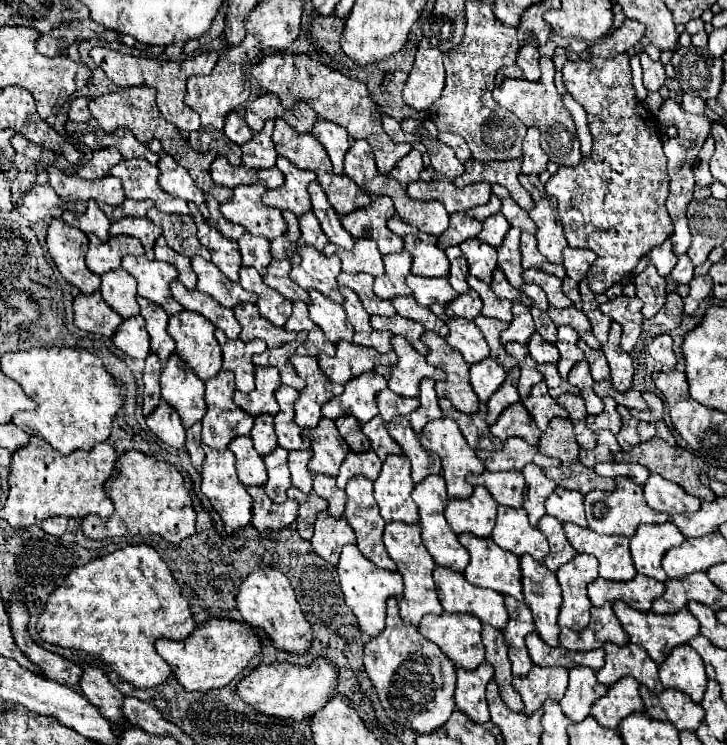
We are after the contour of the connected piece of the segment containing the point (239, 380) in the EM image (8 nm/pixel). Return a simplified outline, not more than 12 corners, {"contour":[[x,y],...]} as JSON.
{"contour":[[220,329],[222,367],[236,375],[238,391],[254,389],[252,355],[262,353],[266,343],[230,341]]}

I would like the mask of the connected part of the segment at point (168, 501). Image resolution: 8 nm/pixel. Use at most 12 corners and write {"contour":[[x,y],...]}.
{"contour":[[140,451],[118,457],[110,517],[84,535],[156,533],[180,543],[196,511],[172,463]]}

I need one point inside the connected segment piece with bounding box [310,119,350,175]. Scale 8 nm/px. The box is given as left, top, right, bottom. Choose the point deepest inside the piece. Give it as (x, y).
(336, 141)

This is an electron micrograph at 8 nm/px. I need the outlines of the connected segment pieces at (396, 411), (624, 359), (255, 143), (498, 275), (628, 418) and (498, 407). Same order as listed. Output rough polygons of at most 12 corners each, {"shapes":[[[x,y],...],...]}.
{"shapes":[[[390,389],[376,397],[380,417],[388,423],[406,417],[420,405],[418,397],[402,397]],[[612,321],[602,351],[618,391],[632,387],[634,363],[620,349],[622,327]],[[274,121],[242,145],[242,163],[274,167]],[[500,269],[492,275],[492,291],[500,299],[532,307],[532,299],[514,289]],[[618,405],[622,429],[616,435],[622,451],[630,451],[640,437],[636,433],[638,419]],[[510,377],[488,401],[488,423],[516,401],[516,385]]]}

